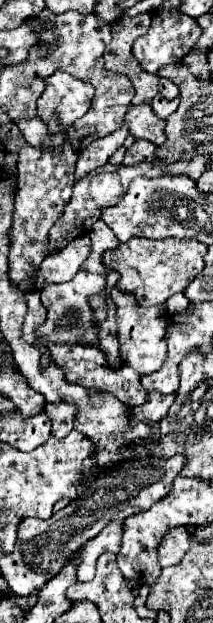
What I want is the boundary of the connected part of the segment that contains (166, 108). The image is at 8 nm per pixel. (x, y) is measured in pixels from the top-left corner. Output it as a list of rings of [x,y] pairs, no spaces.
[[[156,95],[156,99],[152,99],[150,105],[152,105],[154,113],[156,113],[160,119],[166,119],[168,115],[172,115],[172,113],[176,111],[176,107],[178,107],[178,99],[168,101],[168,99],[164,99],[162,95]]]

